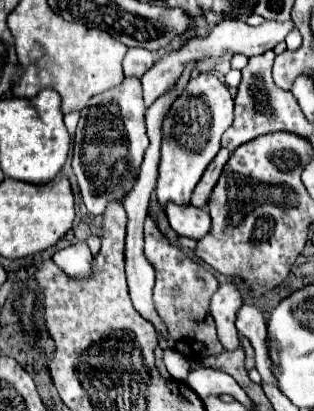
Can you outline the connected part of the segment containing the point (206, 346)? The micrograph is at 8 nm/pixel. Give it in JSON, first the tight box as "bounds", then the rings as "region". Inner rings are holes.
{"bounds":[144,217,224,361],"region":[[[148,217],[146,225],[144,225],[144,253],[148,257],[148,261],[152,261],[154,269],[156,269],[156,285],[154,285],[154,305],[156,311],[160,313],[162,321],[168,325],[168,341],[160,341],[162,349],[174,349],[174,351],[182,351],[188,359],[192,361],[200,361],[206,355],[218,355],[224,351],[224,347],[220,345],[218,337],[216,337],[216,327],[210,315],[210,297],[212,293],[218,289],[218,281],[212,273],[198,273],[200,265],[190,261],[178,247],[170,245],[168,239],[158,231],[156,223]]]}

